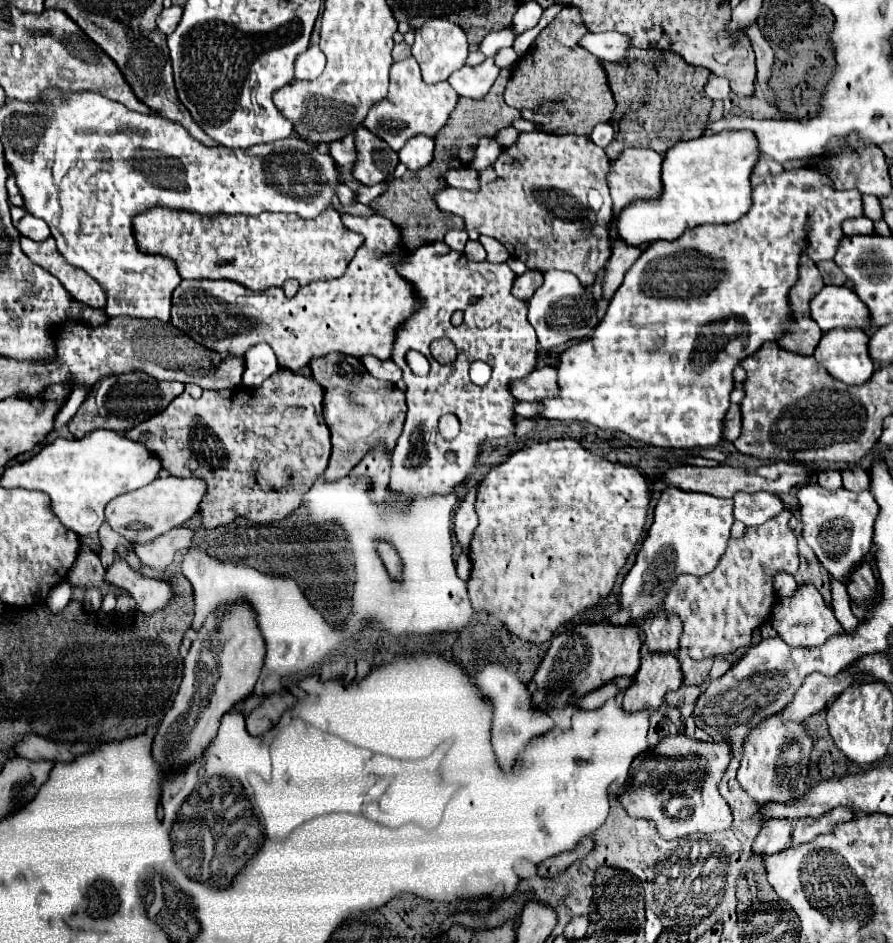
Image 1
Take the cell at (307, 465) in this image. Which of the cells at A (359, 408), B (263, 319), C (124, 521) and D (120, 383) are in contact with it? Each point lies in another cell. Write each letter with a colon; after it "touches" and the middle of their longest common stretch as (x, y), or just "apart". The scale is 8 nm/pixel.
A: touches (324, 422)
B: touches (289, 370)
C: touches (190, 477)
D: touches (167, 406)

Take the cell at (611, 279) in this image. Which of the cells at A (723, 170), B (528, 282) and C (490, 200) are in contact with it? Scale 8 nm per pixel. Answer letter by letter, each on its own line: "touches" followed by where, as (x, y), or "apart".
A: touches (629, 243)
B: apart
C: touches (610, 257)

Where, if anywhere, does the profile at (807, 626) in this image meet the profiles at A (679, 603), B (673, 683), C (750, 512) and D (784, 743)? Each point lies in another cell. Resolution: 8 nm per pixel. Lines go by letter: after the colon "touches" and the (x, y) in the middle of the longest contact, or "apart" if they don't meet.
A: touches (772, 608)
B: apart
C: apart
D: apart

